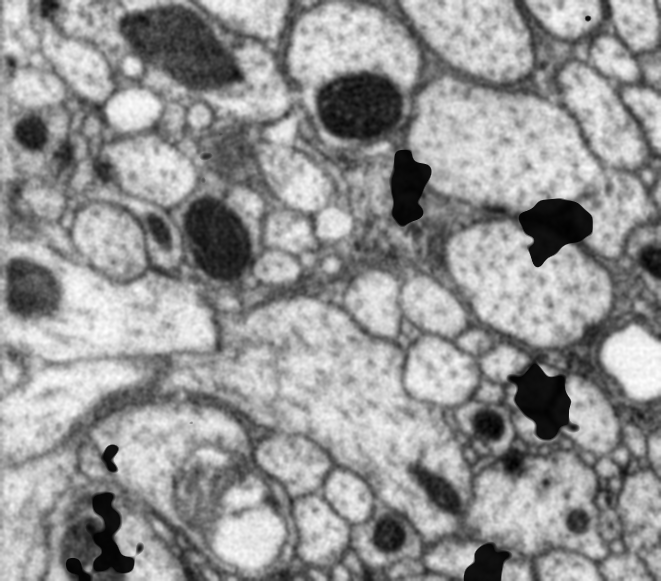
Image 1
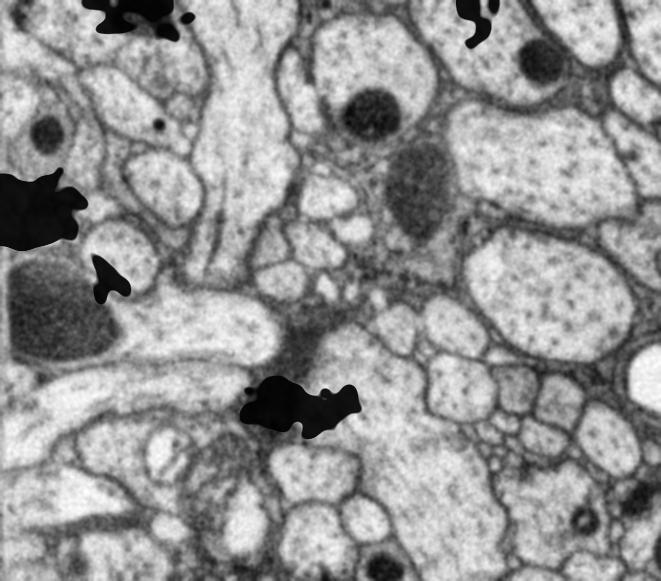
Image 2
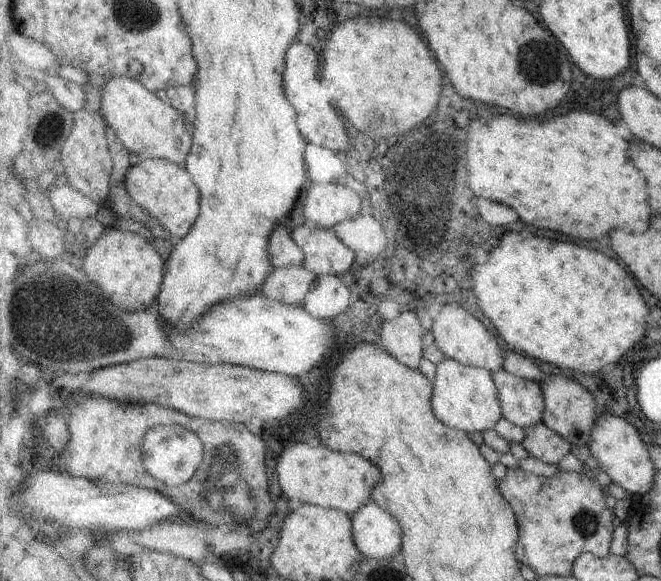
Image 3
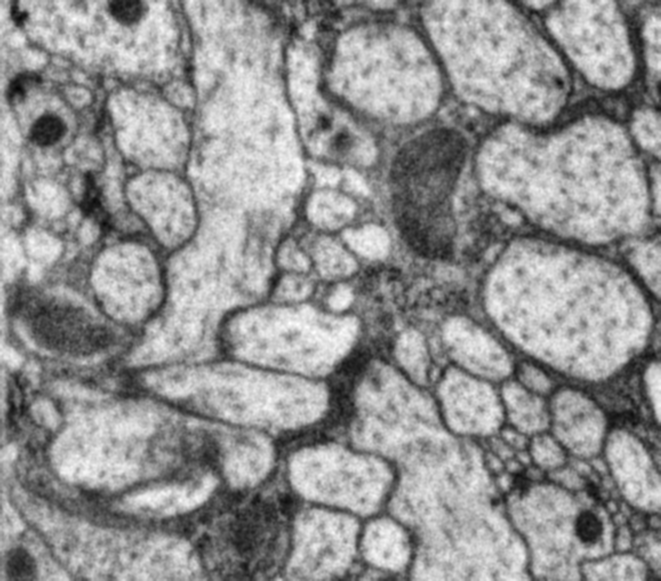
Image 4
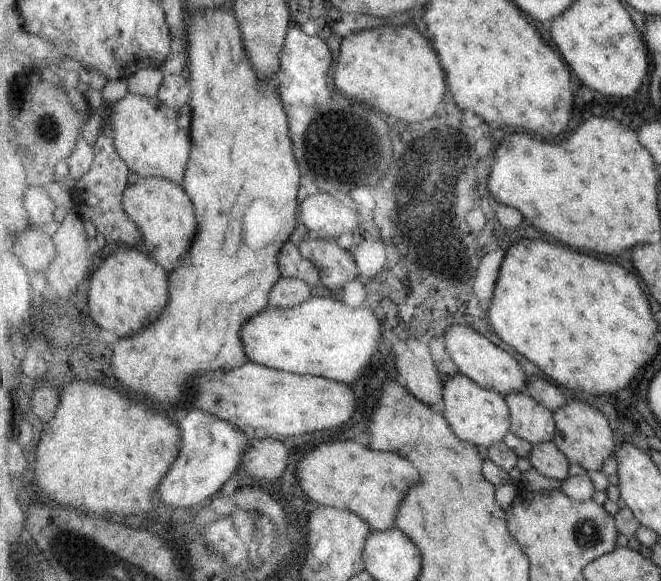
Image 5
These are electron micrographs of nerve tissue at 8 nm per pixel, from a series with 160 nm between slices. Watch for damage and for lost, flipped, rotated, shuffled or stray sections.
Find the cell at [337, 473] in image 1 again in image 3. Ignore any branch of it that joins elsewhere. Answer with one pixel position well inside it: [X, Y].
[379, 535]

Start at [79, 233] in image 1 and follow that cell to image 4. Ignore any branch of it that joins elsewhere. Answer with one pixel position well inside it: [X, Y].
[128, 279]

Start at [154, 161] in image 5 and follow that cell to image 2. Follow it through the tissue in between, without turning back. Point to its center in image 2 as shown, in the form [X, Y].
[121, 102]

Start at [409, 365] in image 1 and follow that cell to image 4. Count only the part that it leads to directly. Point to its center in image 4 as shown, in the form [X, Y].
[473, 407]

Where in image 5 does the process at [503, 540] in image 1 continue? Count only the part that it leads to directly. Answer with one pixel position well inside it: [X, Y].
[562, 536]

